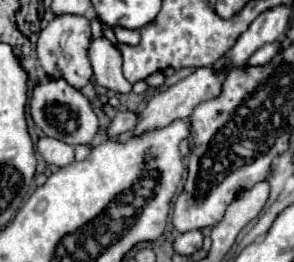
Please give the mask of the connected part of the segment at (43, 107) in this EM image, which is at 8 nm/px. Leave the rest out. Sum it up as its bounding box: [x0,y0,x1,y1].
[31,77,99,145]

